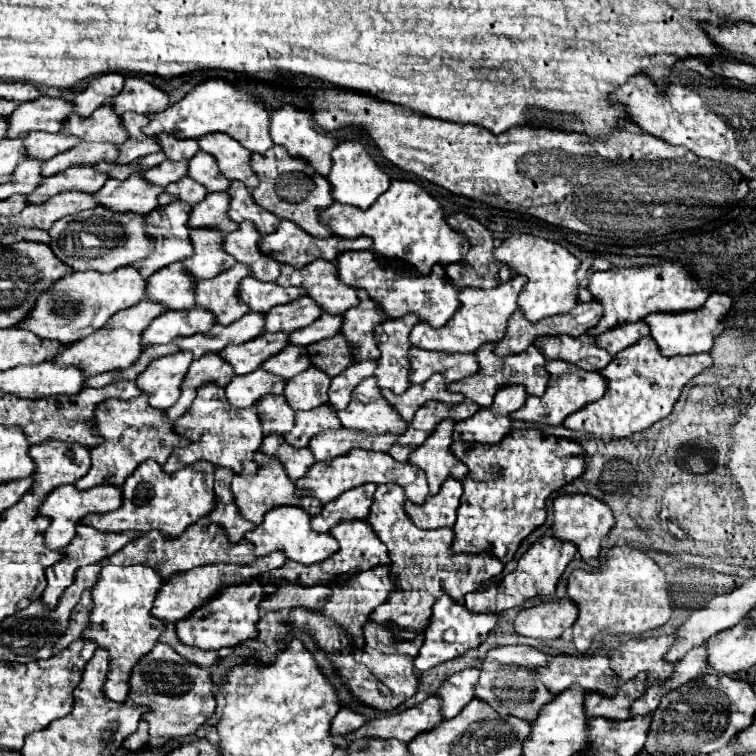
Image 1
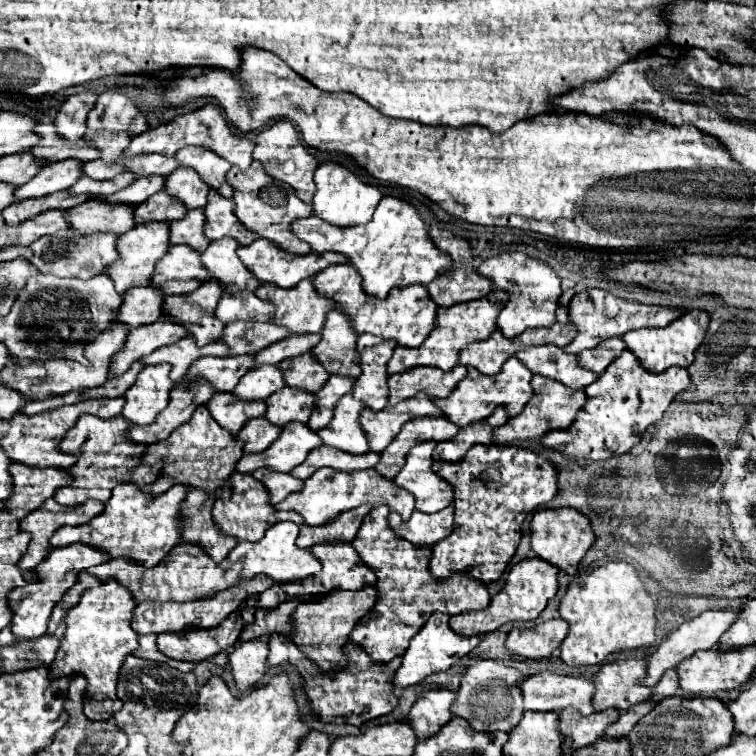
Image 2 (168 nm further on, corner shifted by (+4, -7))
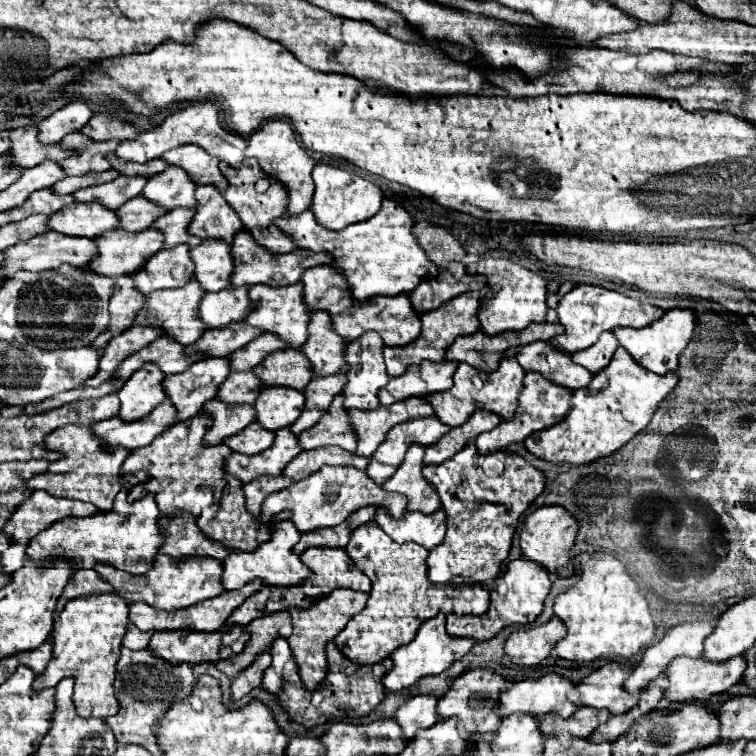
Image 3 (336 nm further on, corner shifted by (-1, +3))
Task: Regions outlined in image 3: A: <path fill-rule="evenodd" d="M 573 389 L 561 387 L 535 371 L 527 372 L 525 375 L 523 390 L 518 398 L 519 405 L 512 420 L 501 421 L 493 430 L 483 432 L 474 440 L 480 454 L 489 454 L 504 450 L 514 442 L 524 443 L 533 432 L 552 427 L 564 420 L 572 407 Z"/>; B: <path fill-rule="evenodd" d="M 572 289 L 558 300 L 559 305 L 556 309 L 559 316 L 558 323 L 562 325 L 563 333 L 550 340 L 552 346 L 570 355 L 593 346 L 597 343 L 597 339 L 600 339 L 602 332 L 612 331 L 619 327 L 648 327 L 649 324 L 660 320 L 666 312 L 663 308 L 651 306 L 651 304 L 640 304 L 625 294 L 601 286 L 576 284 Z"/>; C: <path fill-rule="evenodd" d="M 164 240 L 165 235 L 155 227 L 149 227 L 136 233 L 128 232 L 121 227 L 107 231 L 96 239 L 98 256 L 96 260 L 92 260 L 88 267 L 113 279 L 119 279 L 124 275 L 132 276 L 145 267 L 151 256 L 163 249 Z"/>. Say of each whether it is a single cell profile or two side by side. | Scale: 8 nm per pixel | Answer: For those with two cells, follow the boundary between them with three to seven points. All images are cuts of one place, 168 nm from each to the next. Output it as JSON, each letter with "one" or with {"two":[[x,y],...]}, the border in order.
{"A":"one","B":"one","C":"one"}

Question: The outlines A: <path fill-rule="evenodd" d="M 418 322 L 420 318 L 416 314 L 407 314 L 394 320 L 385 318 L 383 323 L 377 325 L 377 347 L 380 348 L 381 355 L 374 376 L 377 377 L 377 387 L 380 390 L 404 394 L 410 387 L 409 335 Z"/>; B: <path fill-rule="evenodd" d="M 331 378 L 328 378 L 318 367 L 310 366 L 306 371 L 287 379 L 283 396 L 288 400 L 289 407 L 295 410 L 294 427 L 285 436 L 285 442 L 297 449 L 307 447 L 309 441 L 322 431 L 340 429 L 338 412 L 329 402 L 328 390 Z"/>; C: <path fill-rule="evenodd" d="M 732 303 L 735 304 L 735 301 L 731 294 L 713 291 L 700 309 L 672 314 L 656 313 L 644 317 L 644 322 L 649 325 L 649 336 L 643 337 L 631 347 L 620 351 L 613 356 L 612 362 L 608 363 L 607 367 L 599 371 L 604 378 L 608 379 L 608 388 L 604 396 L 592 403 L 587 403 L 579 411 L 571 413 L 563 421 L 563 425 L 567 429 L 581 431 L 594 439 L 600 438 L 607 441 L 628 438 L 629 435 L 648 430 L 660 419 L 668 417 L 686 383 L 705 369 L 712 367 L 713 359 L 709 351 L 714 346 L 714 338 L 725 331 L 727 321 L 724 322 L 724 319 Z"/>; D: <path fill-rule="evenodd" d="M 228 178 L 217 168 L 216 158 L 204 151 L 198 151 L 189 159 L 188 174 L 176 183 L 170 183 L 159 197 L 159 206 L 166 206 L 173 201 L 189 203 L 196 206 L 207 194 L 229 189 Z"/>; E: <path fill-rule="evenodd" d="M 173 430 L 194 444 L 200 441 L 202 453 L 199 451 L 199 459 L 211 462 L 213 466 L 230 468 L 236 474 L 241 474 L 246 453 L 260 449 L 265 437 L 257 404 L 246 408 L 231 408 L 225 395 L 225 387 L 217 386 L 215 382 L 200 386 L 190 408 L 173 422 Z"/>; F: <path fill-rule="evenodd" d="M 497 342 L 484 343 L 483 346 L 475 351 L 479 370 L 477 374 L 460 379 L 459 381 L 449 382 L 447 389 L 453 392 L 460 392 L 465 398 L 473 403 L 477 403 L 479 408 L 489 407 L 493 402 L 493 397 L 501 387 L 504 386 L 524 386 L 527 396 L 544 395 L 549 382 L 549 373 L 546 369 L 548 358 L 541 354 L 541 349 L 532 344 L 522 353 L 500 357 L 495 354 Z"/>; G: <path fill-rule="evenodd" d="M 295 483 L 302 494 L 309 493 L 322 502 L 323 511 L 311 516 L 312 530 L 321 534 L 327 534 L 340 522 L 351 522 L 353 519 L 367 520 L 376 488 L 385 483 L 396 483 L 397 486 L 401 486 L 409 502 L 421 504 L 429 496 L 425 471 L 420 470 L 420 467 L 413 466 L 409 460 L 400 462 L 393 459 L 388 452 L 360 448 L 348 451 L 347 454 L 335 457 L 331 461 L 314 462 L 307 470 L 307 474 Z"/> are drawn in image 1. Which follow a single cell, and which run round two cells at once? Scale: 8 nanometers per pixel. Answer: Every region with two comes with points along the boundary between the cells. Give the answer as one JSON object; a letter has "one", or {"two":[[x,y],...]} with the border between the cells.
{"A":"one","B":{"two":[[329,402],[314,406],[311,409],[295,410]]},"C":{"two":[[649,336],[655,340],[659,351],[665,356],[708,352]]},"D":{"two":[[187,175],[196,180],[208,193]]},"E":"one","F":"one","G":{"two":[[377,485],[373,482],[366,482],[353,489],[345,490],[333,501],[323,504]]}}

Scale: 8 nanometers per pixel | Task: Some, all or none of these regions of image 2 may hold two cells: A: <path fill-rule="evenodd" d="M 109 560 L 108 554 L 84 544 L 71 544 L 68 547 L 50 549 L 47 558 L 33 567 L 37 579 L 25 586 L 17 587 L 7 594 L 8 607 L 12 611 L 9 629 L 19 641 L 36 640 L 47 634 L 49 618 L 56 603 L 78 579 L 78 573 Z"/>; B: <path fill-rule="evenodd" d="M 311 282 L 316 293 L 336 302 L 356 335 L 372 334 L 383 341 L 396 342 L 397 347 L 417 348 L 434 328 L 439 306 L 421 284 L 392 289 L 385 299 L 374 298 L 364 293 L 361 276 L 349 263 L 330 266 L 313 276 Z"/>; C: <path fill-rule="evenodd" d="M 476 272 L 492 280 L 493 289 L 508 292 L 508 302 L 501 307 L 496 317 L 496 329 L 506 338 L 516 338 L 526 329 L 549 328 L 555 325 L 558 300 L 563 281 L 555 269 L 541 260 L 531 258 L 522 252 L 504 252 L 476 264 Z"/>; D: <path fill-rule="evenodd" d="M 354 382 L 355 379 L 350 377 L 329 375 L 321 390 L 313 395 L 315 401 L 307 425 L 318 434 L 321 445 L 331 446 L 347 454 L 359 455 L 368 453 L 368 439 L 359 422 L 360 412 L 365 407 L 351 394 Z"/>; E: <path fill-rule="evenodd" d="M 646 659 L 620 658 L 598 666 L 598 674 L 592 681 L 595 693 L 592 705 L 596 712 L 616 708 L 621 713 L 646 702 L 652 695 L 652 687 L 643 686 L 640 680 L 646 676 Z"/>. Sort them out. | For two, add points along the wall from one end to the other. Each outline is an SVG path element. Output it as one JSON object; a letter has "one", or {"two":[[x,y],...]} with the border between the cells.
{"A":"one","B":"one","C":"one","D":{"two":[[350,393],[345,393],[333,405],[331,420],[317,433]]},"E":"one"}

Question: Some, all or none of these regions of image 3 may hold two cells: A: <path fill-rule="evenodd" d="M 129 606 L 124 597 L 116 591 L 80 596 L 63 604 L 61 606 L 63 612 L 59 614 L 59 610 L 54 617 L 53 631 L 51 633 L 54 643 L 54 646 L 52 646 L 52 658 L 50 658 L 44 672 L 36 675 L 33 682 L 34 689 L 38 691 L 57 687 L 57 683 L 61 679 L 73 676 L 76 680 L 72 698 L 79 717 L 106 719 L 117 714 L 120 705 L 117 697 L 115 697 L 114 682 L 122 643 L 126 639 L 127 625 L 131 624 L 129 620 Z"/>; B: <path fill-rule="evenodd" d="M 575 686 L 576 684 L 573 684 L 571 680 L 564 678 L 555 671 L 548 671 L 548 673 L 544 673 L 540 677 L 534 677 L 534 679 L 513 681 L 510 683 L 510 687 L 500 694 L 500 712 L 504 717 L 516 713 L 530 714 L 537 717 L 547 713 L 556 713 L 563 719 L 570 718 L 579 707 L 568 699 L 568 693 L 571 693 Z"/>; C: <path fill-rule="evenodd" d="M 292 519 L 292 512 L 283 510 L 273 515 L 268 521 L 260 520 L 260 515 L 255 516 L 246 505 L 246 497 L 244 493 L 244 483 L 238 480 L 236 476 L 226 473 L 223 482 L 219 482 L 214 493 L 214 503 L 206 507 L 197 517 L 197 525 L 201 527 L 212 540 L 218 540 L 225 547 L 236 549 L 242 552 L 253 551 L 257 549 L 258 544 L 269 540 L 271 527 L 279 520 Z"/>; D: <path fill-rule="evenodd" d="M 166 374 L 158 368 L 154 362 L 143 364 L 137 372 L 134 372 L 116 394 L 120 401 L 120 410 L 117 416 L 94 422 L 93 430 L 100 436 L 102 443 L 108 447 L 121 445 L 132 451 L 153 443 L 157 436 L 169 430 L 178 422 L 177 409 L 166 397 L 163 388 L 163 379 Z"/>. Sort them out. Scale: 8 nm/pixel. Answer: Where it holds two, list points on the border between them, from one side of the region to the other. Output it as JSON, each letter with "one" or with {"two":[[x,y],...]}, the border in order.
{"A":"one","B":"one","C":"one","D":{"two":[[166,397],[148,414],[139,419],[126,420],[117,415]]}}

